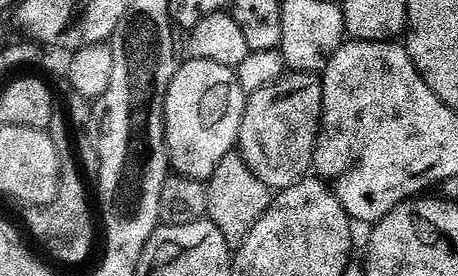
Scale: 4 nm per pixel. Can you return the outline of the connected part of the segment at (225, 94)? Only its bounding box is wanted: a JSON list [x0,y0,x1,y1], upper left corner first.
[164,58,246,182]

